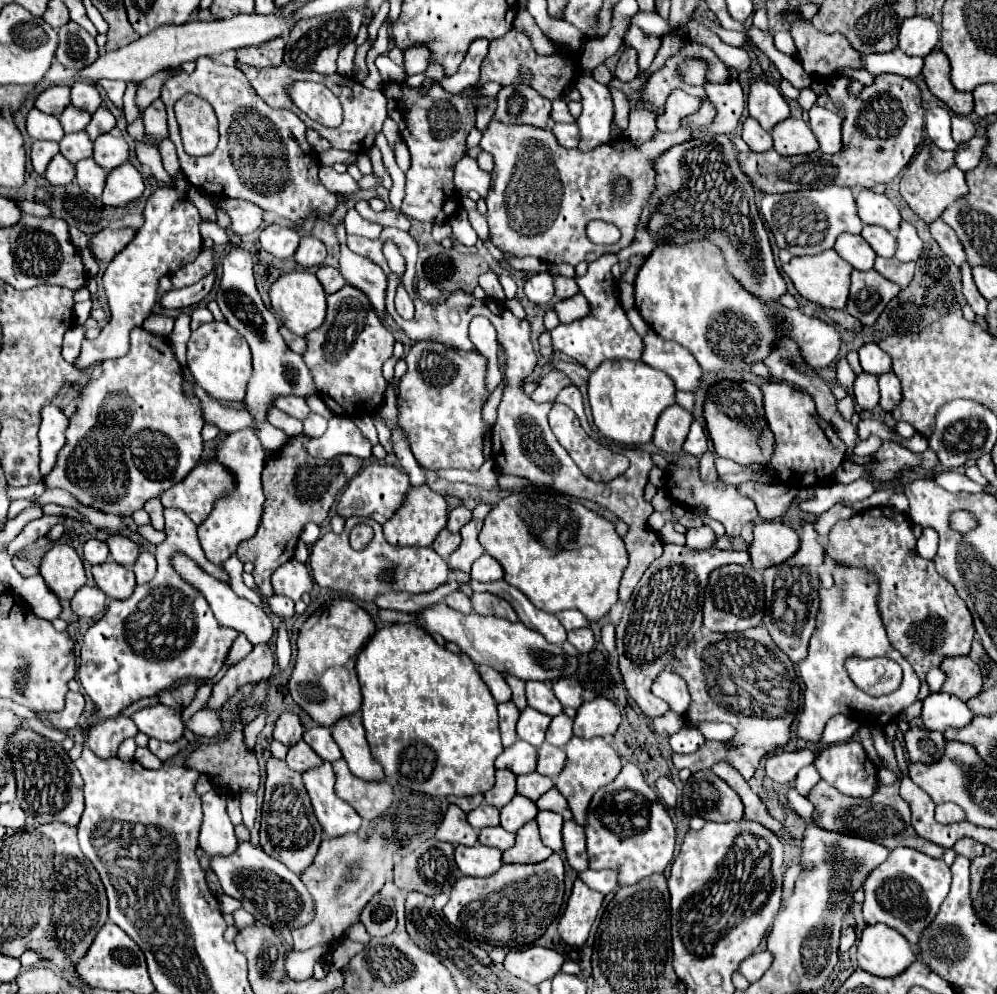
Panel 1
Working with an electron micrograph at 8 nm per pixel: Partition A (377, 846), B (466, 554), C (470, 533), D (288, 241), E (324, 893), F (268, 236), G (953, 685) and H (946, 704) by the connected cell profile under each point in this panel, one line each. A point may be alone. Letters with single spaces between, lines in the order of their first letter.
A E
B C
D F
G
H

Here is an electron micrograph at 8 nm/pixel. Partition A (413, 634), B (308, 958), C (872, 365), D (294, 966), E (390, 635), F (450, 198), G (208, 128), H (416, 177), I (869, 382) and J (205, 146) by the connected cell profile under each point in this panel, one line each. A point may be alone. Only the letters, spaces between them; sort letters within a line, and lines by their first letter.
A E
B D
C
F H
G J
I

